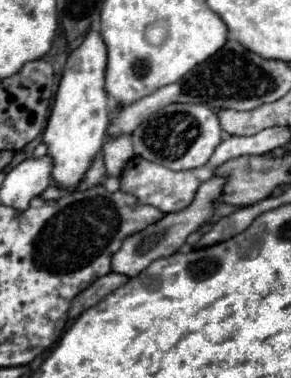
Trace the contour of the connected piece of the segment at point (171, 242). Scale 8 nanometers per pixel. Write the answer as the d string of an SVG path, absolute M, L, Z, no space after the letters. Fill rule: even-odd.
M211 178L207 182L203 182L203 186L199 186L195 200L191 202L191 206L187 206L185 210L179 212L171 212L165 214L163 220L159 220L155 226L147 226L145 230L125 238L121 250L115 254L113 258L113 272L119 274L127 274L131 278L135 278L139 272L143 272L151 262L159 260L159 258L167 258L171 254L175 254L187 240L187 236L191 232L195 232L205 220L211 218L213 214L213 202L215 202L215 194L219 194L219 190L223 188L223 182L219 182L219 178Z

